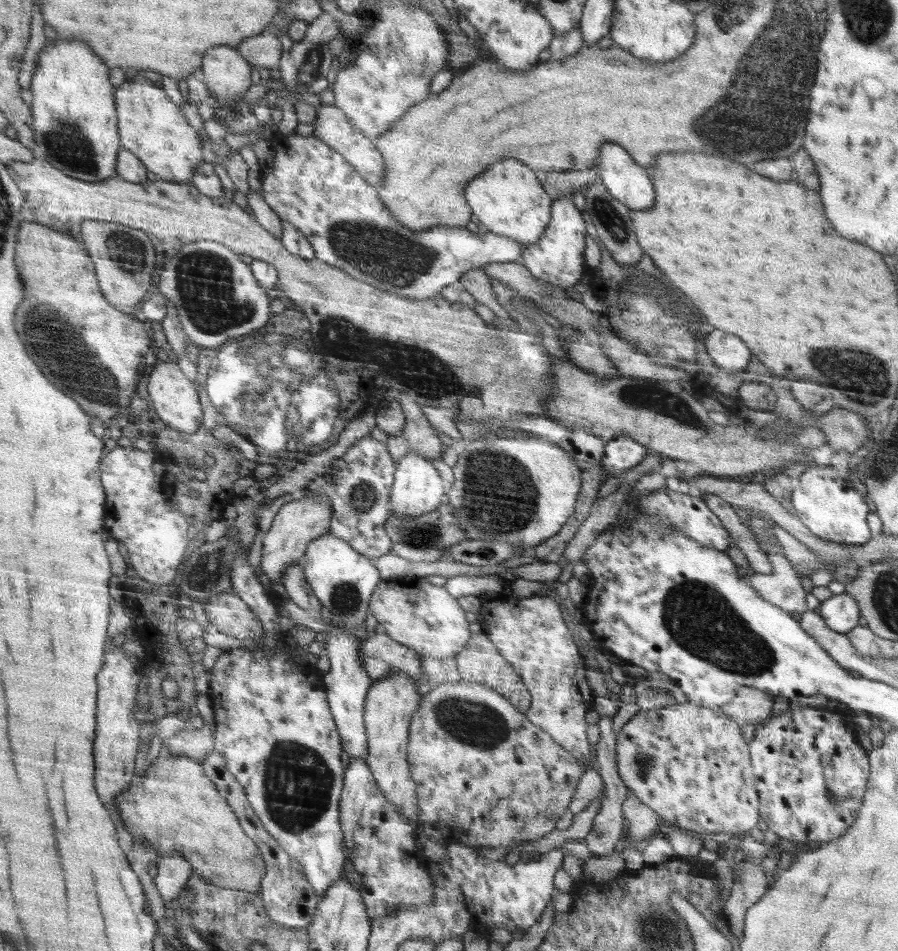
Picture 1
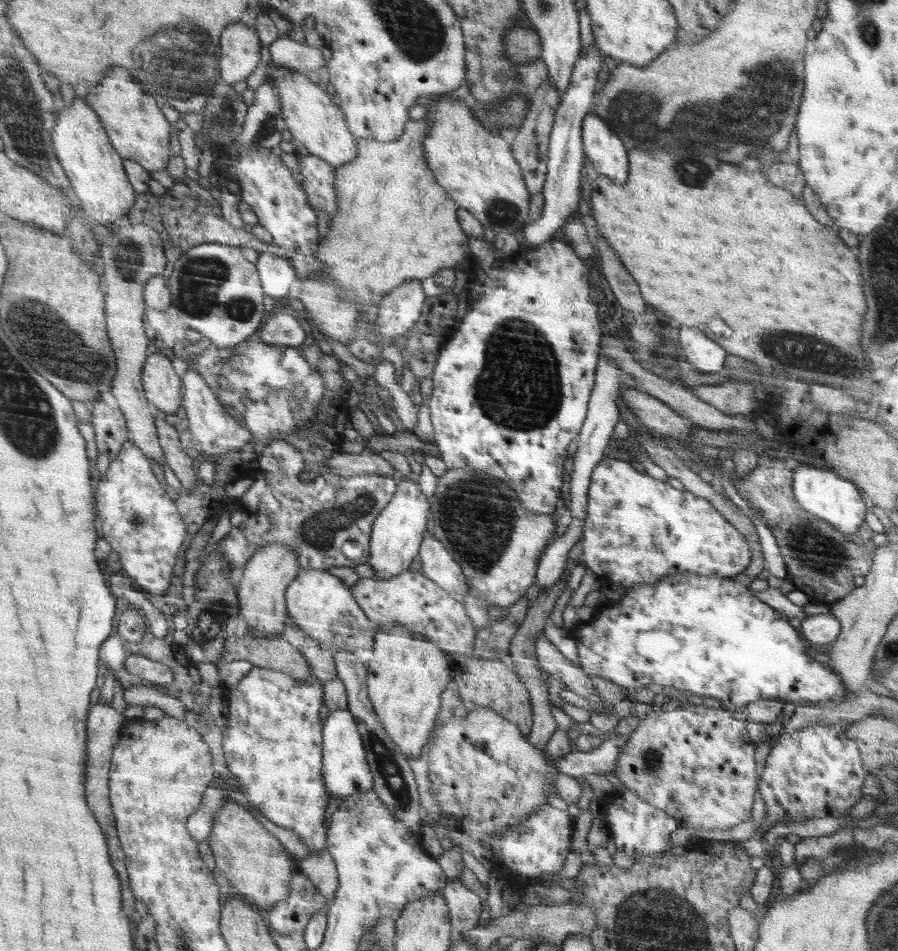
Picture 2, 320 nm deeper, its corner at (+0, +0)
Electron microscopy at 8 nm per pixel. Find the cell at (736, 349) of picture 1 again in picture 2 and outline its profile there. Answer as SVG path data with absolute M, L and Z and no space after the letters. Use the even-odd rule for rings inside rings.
M680 326L679 345L691 367L702 373L719 373L729 360L726 352L698 328Z

